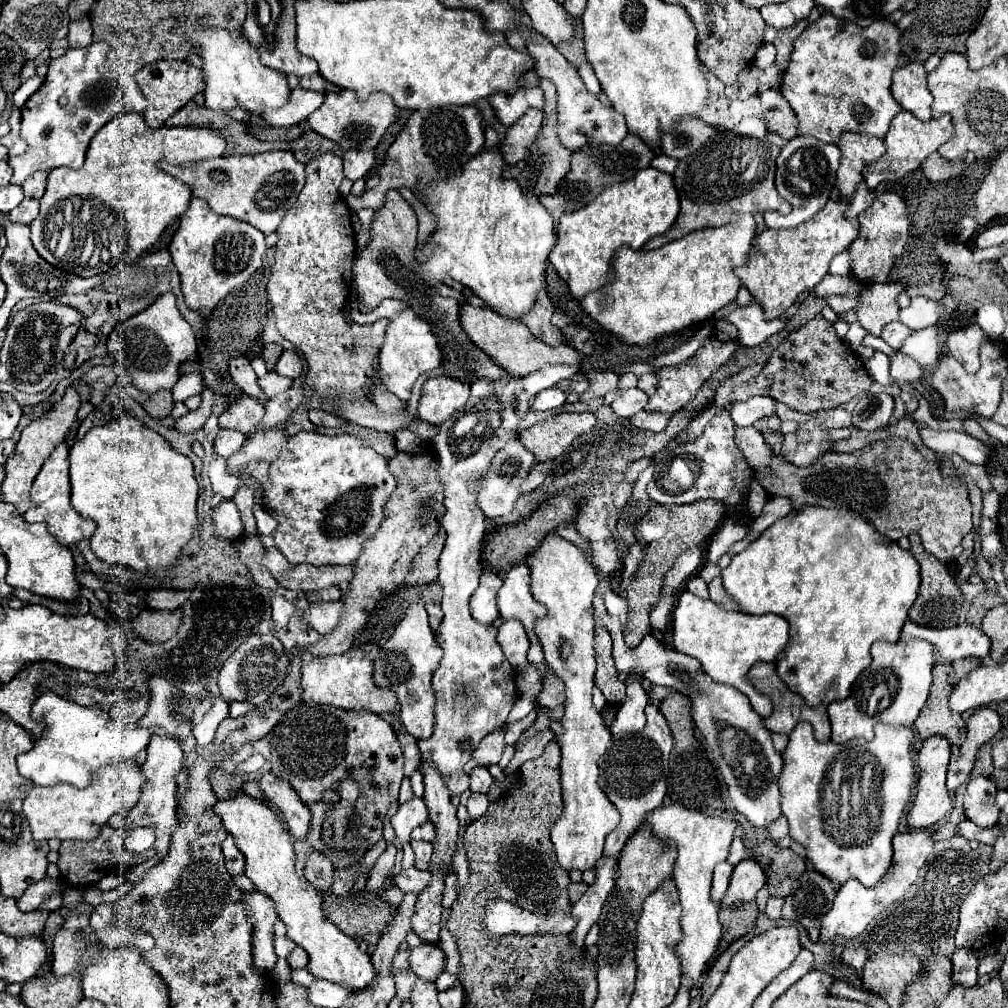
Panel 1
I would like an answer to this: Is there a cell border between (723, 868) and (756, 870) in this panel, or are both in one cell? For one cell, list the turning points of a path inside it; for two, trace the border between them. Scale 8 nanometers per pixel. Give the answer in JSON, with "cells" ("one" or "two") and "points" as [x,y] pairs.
{"cells":"two","points":[[719,905],[720,902],[723,900],[725,893],[727,892],[729,883],[731,882],[734,866]]}

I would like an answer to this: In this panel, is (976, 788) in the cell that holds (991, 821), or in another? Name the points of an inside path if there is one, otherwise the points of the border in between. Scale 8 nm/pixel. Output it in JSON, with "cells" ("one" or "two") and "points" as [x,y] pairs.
{"cells":"one","points":[[975,805]]}

